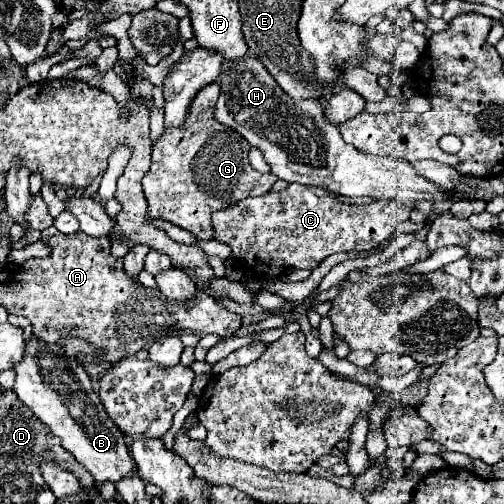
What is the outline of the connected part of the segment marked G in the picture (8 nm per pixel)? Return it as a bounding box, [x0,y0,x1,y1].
[142,82,278,240]

